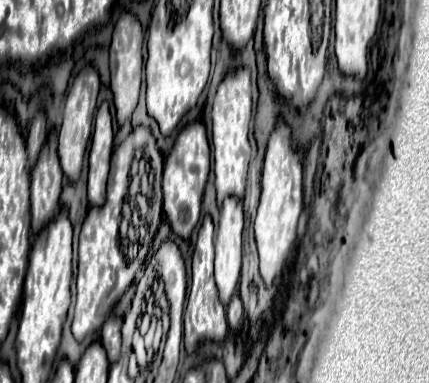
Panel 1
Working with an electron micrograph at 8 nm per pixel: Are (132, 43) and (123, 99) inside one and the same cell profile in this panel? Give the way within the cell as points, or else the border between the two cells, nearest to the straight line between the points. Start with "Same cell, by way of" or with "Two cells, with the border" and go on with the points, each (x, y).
Same cell, by way of (130, 71)

